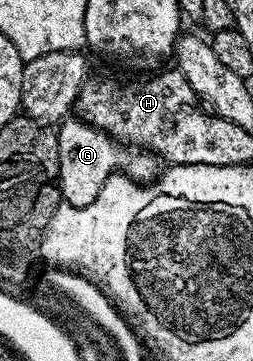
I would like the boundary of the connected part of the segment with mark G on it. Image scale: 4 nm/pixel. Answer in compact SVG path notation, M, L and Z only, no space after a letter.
M70 117L57 128L58 148L60 149L60 173L58 187L63 200L71 207L87 207L96 201L104 181L119 170L123 148L103 131L89 127L77 117Z

